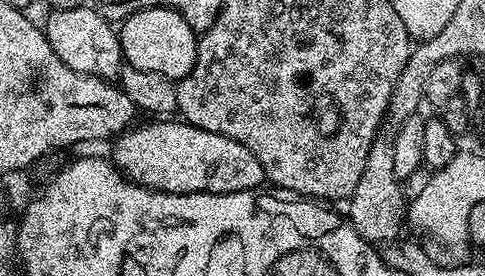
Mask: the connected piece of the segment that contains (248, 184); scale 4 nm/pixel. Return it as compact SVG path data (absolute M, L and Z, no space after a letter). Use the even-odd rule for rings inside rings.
M184 120L145 121L149 122L130 126L112 143L113 165L136 186L168 194L230 194L256 190L266 181L263 164L239 140L195 128Z

